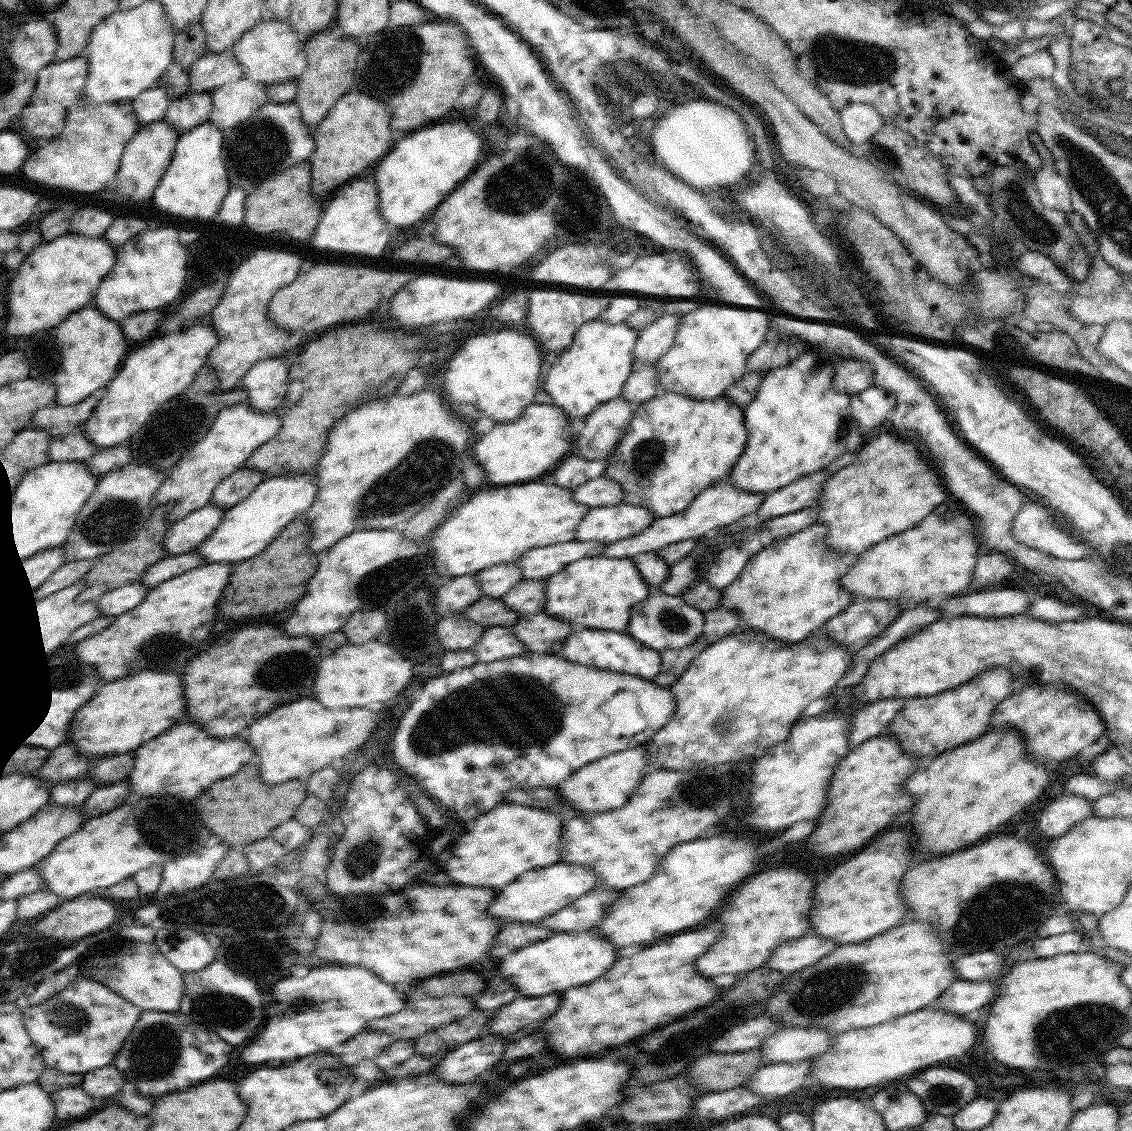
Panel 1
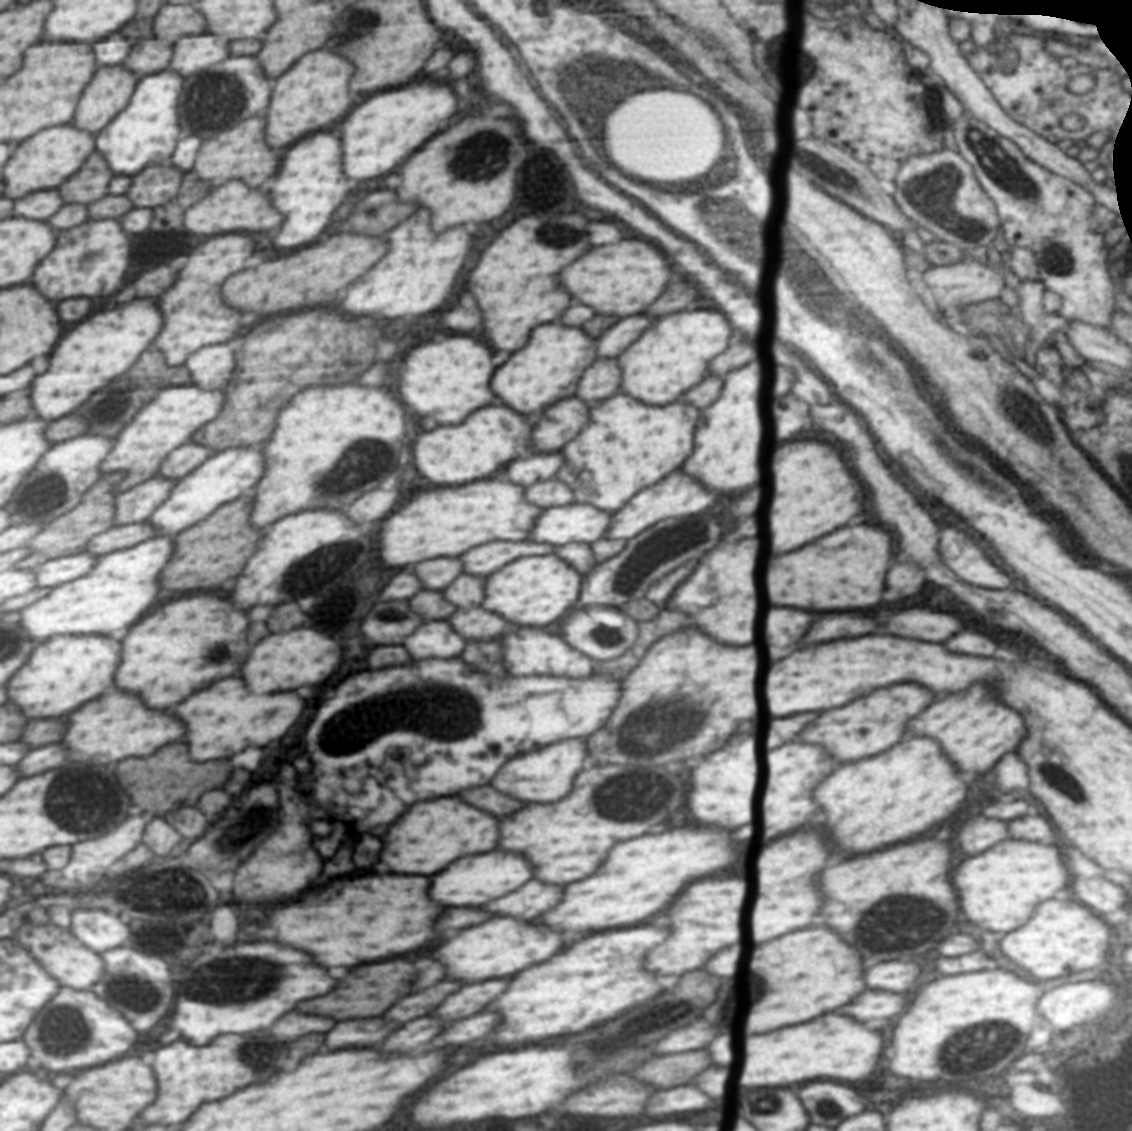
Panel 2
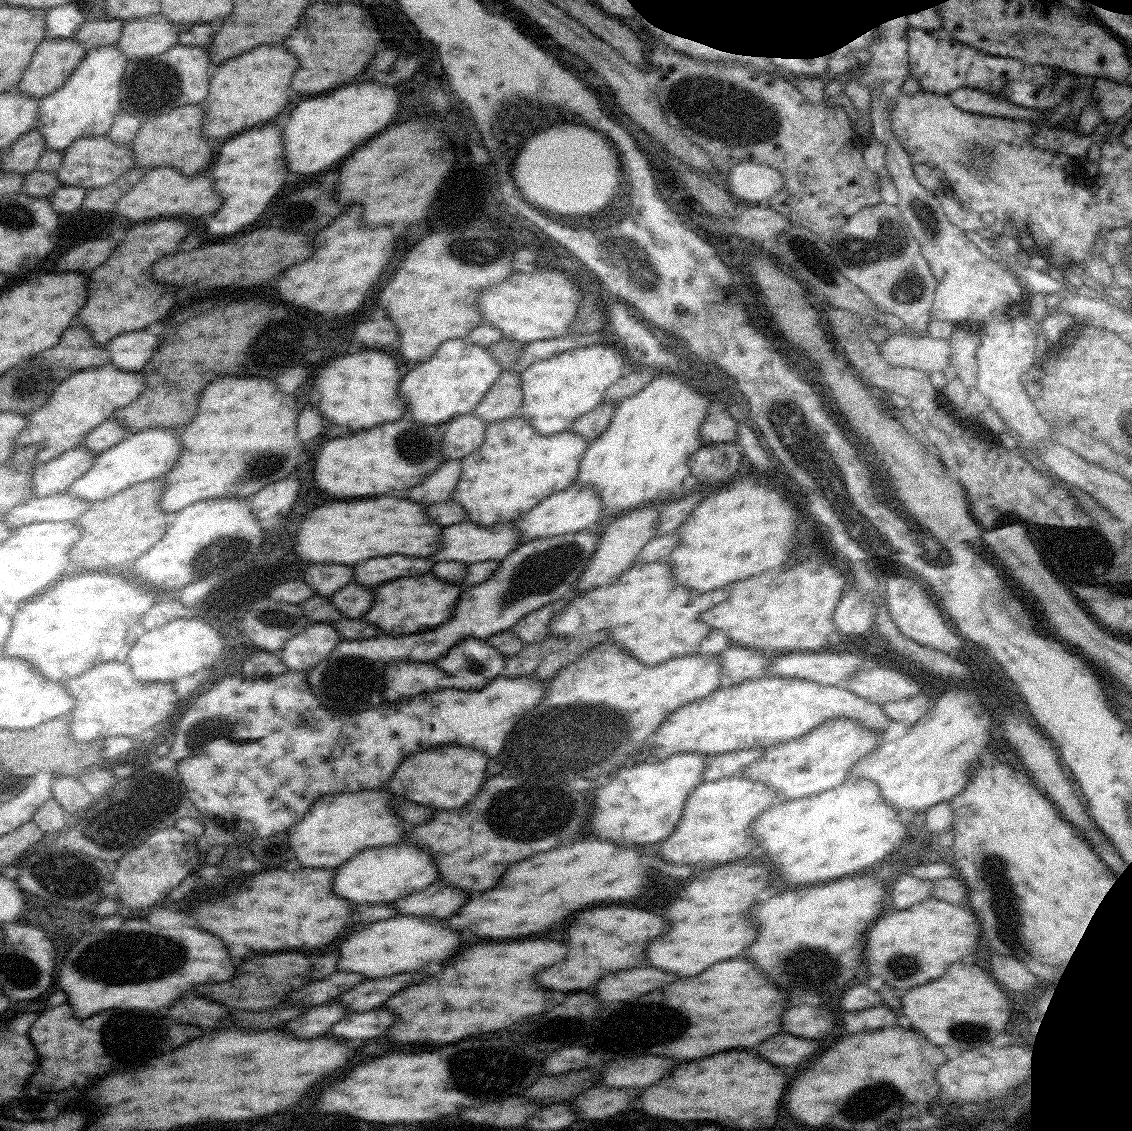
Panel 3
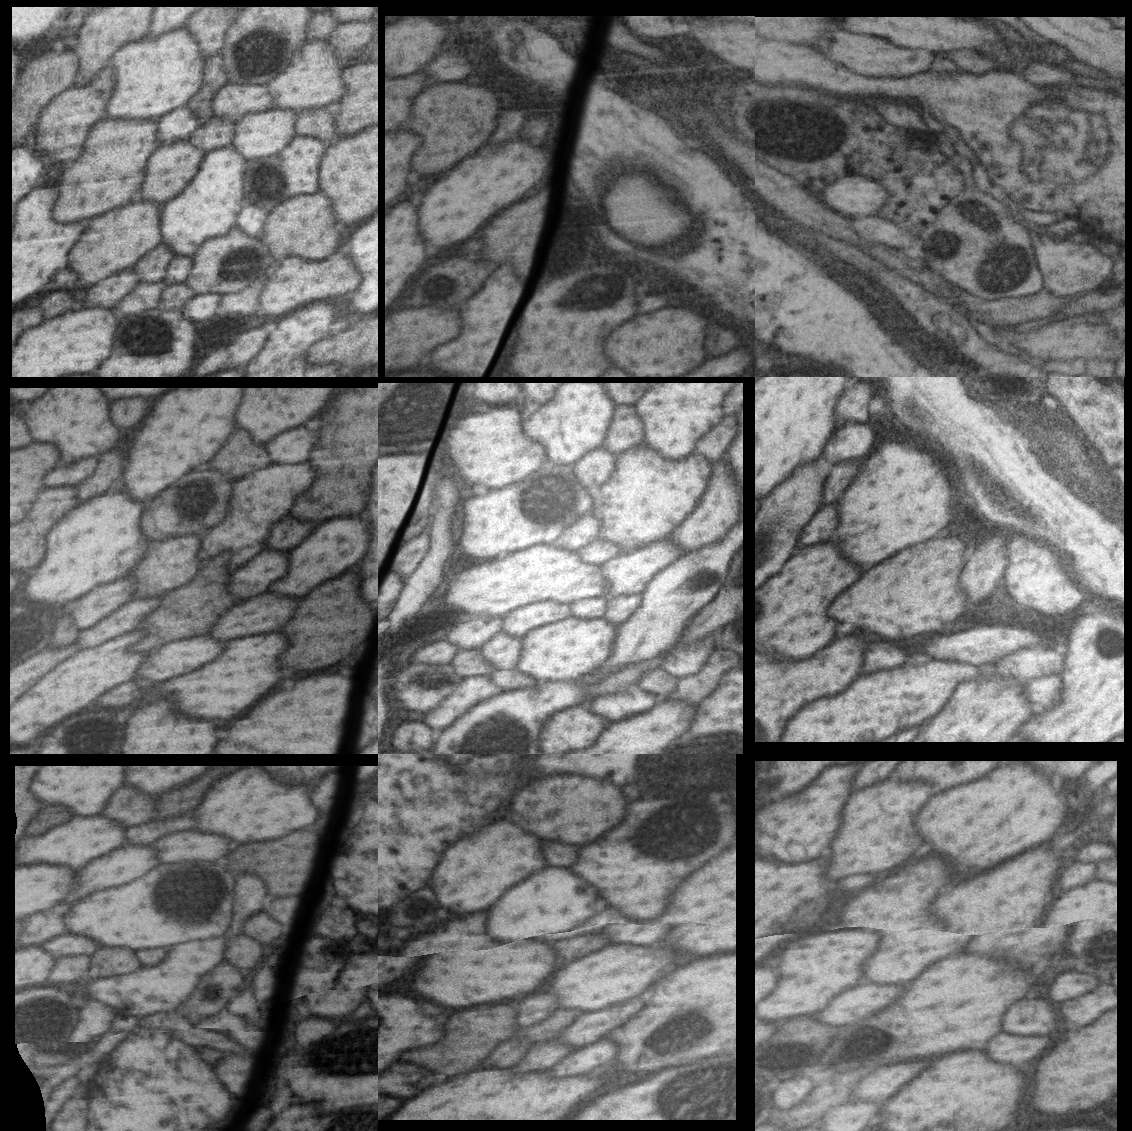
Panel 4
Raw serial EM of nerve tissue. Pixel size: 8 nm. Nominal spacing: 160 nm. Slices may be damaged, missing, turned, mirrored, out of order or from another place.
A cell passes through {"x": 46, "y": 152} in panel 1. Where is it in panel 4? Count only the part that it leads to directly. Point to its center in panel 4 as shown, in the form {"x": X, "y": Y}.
{"x": 111, "y": 175}

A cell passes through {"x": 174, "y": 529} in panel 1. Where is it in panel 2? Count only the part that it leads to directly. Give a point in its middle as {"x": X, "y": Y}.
{"x": 140, "y": 503}

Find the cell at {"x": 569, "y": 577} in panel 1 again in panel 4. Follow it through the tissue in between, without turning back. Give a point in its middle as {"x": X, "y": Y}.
{"x": 567, "y": 650}

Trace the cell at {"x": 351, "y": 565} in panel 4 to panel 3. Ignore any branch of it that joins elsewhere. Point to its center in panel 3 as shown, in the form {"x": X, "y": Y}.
{"x": 146, "y": 456}

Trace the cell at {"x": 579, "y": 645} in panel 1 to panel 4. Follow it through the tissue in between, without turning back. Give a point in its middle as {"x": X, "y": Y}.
{"x": 575, "y": 730}

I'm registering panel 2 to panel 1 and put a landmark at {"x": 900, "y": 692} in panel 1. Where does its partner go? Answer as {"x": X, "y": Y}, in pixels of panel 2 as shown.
{"x": 790, "y": 711}

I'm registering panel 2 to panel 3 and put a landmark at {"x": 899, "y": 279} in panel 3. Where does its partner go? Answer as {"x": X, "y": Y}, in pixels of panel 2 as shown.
{"x": 968, "y": 208}

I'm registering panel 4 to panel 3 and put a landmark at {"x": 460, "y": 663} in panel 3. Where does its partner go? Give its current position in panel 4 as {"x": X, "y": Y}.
{"x": 610, "y": 704}

